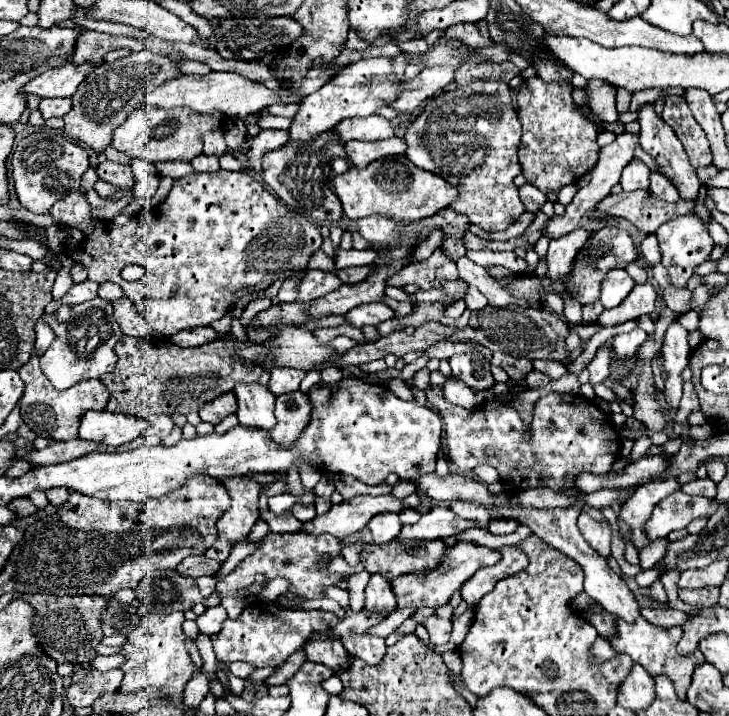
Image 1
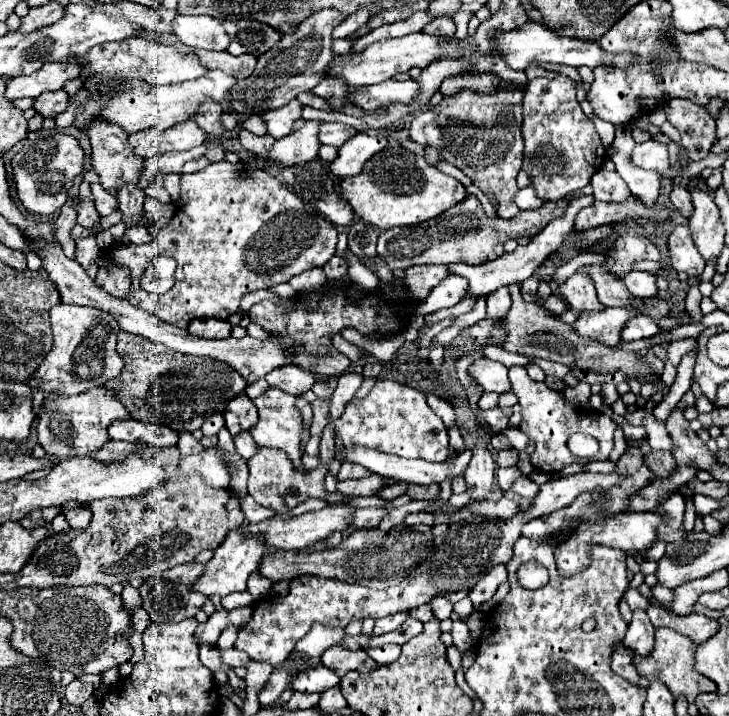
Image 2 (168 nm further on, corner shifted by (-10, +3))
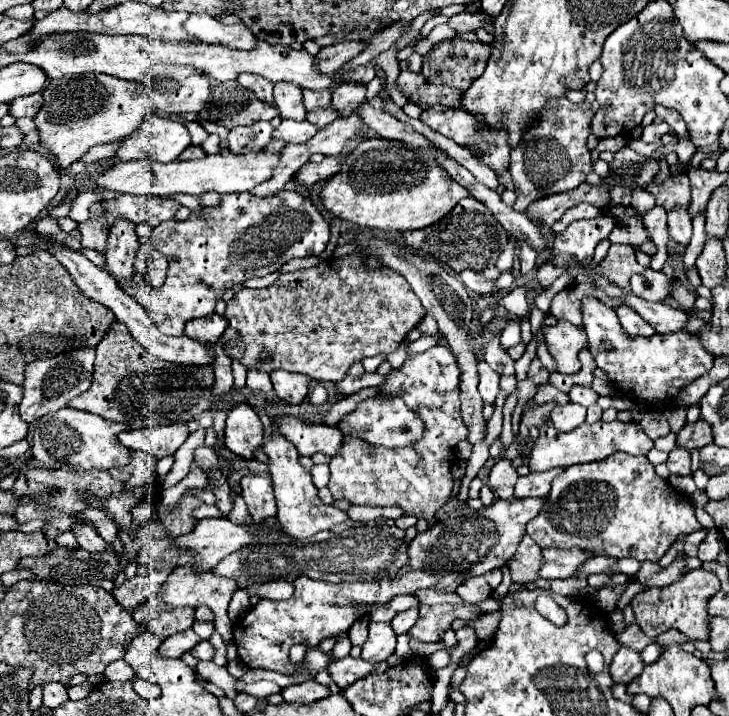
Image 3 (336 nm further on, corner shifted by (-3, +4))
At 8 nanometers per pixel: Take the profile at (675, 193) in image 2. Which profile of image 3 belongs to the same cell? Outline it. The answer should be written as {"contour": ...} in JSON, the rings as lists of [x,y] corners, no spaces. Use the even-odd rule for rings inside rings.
{"contour":[[[674,209],[672,213],[668,213],[668,231],[670,231],[670,237],[686,247],[690,243],[690,237],[692,237],[692,221],[690,221],[690,215],[686,209]]]}

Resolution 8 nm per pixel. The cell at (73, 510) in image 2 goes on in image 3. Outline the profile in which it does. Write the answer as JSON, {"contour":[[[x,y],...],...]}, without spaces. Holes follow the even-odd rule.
{"contour":[[[76,525],[74,527],[74,535],[80,543],[80,547],[84,551],[90,551],[90,553],[104,553],[106,551],[106,541],[88,525]]]}

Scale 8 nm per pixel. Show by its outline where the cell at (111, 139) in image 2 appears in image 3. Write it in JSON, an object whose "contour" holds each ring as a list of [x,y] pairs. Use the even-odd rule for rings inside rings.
{"contour":[[[92,221],[82,223],[78,229],[80,229],[80,233],[82,233],[82,245],[92,247],[92,249],[98,249],[98,251],[104,251],[104,249],[106,249],[108,229],[102,231],[100,225],[92,225]]]}

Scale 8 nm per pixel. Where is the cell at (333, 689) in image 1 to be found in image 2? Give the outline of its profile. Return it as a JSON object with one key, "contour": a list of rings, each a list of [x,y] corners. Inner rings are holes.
{"contour":[[[319,666],[315,670],[309,670],[309,674],[301,674],[293,684],[291,684],[291,690],[297,690],[297,692],[325,692],[333,686],[339,686],[341,678],[337,672],[331,672],[327,670],[325,666]]]}

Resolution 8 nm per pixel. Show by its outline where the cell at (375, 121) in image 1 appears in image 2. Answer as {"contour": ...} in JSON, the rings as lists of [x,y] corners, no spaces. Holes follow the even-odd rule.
{"contour":[[[327,122],[327,124],[323,124],[323,130],[319,130],[319,140],[321,140],[321,144],[331,144],[331,146],[341,148],[355,134],[357,134],[357,130],[353,126]]]}

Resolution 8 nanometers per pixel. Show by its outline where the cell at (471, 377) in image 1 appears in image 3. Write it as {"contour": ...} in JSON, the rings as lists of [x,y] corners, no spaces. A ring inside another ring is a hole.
{"contour":[[[480,361],[478,363],[478,375],[480,375],[478,389],[480,389],[480,395],[482,395],[484,403],[494,405],[496,403],[496,397],[498,397],[498,391],[500,391],[500,387],[498,387],[500,377],[496,377],[496,371],[490,369],[486,365],[486,361]]]}

